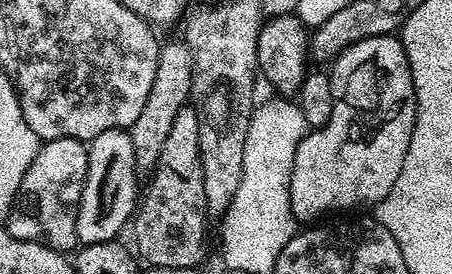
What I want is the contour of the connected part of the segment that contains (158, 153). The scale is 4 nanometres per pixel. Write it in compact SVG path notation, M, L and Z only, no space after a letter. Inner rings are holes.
M183 41L164 42L158 56L158 70L154 72L154 85L150 88L150 96L146 96L146 104L138 120L130 127L134 144L134 160L137 171L155 171L158 160L162 156L162 144L166 144L166 136L174 124L174 116L189 105L192 97L192 51Z

